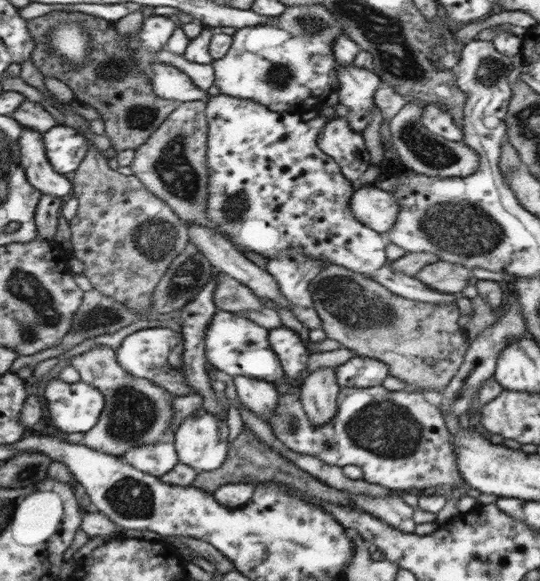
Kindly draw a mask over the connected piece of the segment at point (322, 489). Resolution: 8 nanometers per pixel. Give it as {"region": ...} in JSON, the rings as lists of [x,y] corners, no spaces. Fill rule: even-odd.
{"region":[[[246,424],[238,437],[228,444],[228,454],[222,467],[208,472],[199,472],[192,481],[192,486],[213,494],[222,485],[241,483],[247,477],[256,481],[285,483],[321,501],[338,503],[339,506],[353,505],[359,508],[347,492],[328,486],[310,473],[300,470],[289,459],[279,455],[277,451],[262,442]]]}

